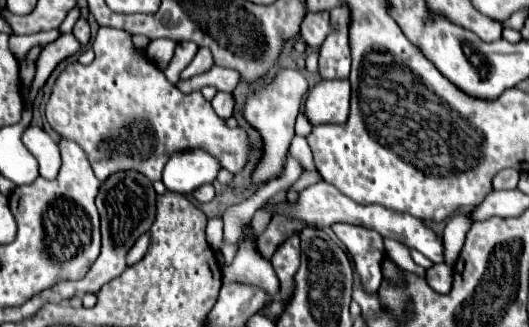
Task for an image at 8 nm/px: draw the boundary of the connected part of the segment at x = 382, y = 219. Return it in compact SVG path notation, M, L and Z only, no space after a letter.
M324 181L312 185L312 187L304 189L304 191L300 191L300 199L296 201L296 205L292 205L292 203L278 205L276 215L290 215L290 217L302 219L302 221L318 225L318 227L330 227L334 223L362 225L362 227L378 231L382 237L396 239L396 241L404 243L410 249L418 249L432 263L444 263L444 241L422 219L416 219L414 215L408 215L408 213L388 211L388 207L378 207L378 203L374 203L374 205L360 205L360 203L348 199L344 193L336 191L336 187L332 187L330 183L324 183Z

